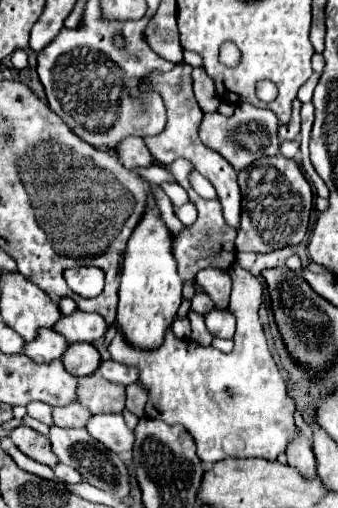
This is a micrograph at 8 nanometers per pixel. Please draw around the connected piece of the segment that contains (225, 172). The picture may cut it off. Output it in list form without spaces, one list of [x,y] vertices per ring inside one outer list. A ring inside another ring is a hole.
[[[182,61],[170,73],[154,73],[150,77],[150,87],[164,97],[168,121],[166,121],[166,127],[164,127],[162,133],[144,139],[146,147],[156,157],[156,161],[166,165],[166,167],[178,157],[184,157],[184,159],[192,161],[196,171],[202,173],[216,187],[218,199],[220,199],[220,203],[224,207],[226,223],[232,225],[232,227],[238,227],[238,219],[240,219],[240,189],[238,189],[238,183],[236,183],[236,171],[220,153],[208,149],[198,137],[198,123],[202,123],[204,113],[202,113],[202,109],[200,109],[200,105],[198,105],[198,101],[196,101],[196,97],[192,93],[192,67]]]

